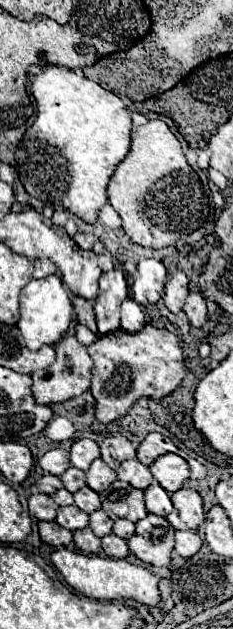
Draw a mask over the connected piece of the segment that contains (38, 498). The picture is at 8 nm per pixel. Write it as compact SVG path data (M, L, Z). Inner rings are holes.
M31 495L29 497L29 513L39 521L55 521L59 505L51 499L51 495Z

